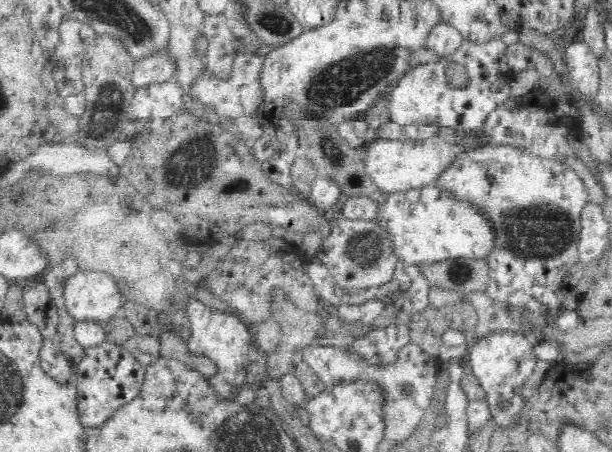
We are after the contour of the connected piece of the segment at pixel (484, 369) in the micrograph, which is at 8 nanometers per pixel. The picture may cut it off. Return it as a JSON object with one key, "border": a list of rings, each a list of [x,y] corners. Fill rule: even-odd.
{"border":[[[489,334],[487,338],[483,338],[483,340],[477,340],[477,344],[469,350],[469,356],[466,356],[466,371],[467,364],[469,364],[469,370],[473,370],[473,376],[479,380],[479,384],[481,386],[477,386],[477,390],[479,388],[483,388],[485,390],[485,402],[487,402],[487,409],[489,409],[489,414],[493,416],[493,420],[497,422],[497,426],[499,428],[508,428],[513,424],[513,418],[517,418],[517,416],[521,416],[521,408],[523,408],[524,400],[522,396],[522,388],[528,382],[527,378],[531,376],[534,371],[533,364],[535,364],[535,360],[533,360],[533,356],[531,356],[531,346],[525,342],[525,340],[521,340],[519,338],[519,334]]]}

